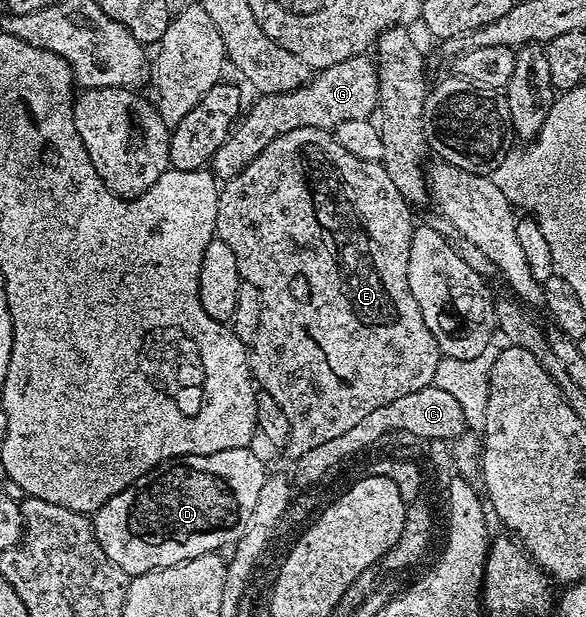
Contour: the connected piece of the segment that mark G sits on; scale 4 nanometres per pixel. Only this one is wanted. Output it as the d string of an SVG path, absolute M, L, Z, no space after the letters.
M372 55L352 56L335 66L314 71L309 81L283 94L265 94L256 97L253 106L240 117L229 137L215 150L211 171L218 181L235 178L266 146L271 146L279 134L300 128L328 128L335 130L339 122L350 118L370 119L378 111L377 61Z

